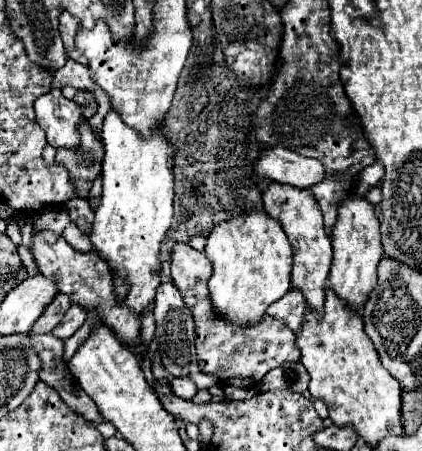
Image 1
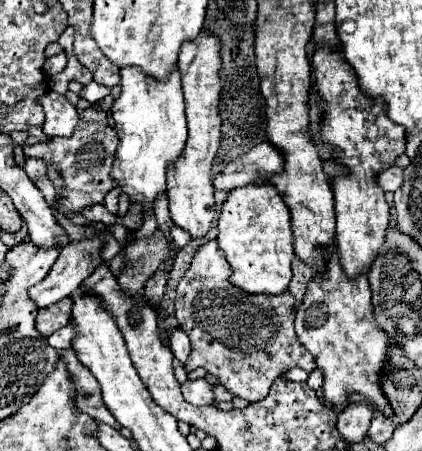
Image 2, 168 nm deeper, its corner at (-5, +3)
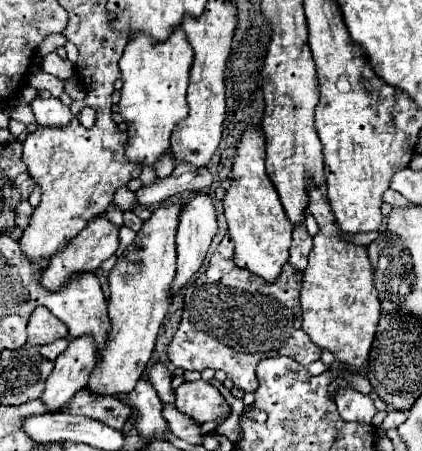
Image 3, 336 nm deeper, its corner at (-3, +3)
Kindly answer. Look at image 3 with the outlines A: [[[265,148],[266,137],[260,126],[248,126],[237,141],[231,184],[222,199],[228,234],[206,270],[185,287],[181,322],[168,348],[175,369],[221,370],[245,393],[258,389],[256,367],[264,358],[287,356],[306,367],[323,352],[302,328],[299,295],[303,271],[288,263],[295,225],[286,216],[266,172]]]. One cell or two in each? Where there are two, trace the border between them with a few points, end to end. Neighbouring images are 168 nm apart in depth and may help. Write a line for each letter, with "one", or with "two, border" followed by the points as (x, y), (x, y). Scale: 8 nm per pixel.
A: two, border (228, 232), (234, 245), (233, 261), (239, 267), (272, 281), (287, 262)

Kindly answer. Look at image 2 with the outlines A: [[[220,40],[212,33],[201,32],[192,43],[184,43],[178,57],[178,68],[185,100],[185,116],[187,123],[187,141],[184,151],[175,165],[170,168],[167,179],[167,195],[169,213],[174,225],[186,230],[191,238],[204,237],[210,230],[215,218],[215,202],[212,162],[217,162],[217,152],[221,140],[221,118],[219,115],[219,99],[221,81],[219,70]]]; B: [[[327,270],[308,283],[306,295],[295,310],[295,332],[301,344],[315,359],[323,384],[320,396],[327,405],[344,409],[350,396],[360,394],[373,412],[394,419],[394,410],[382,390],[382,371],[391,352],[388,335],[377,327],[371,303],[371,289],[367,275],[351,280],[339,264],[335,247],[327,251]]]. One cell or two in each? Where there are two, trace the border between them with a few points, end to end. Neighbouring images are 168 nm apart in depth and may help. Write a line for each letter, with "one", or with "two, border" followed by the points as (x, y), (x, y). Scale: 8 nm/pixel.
A: one
B: one

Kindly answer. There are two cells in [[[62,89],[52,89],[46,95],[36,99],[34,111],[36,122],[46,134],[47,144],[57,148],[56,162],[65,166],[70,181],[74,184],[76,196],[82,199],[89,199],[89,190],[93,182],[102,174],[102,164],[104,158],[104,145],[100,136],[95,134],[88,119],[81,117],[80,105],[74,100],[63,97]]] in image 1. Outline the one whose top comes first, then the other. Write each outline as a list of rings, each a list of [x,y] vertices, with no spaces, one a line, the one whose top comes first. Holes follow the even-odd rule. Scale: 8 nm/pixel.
[[[52,89],[36,99],[36,122],[46,134],[47,144],[52,147],[77,147],[80,142],[78,122],[81,108],[74,100],[63,97],[62,89]]]
[[[81,118],[78,122],[80,135],[79,146],[58,147],[56,162],[65,166],[70,181],[74,184],[76,196],[89,199],[89,190],[93,182],[102,174],[104,145],[100,136],[95,134],[88,119]]]

